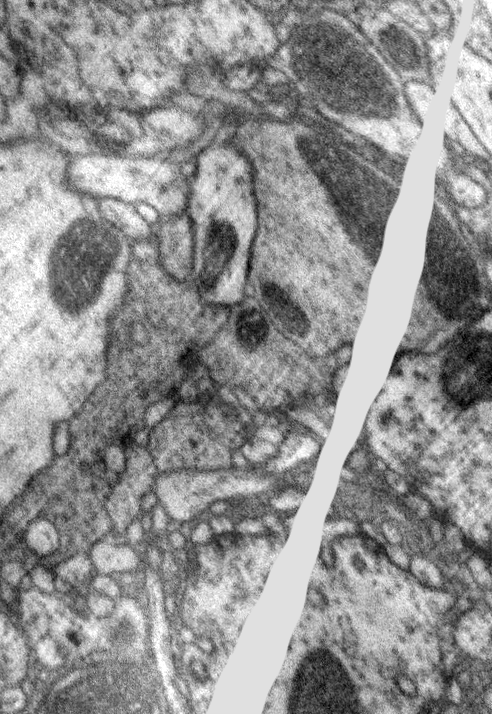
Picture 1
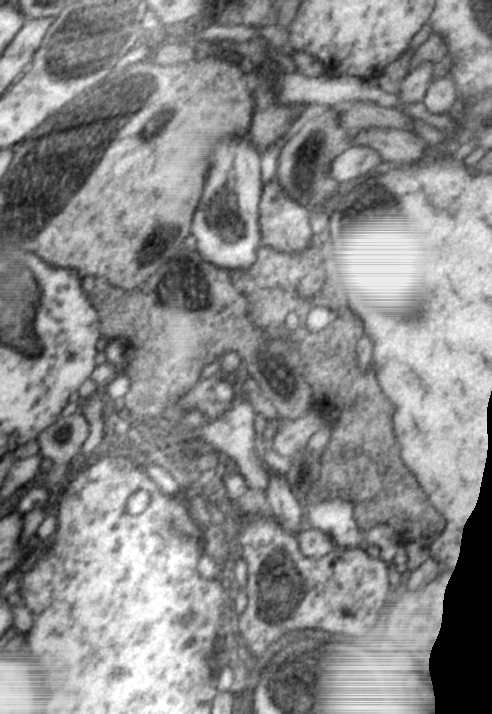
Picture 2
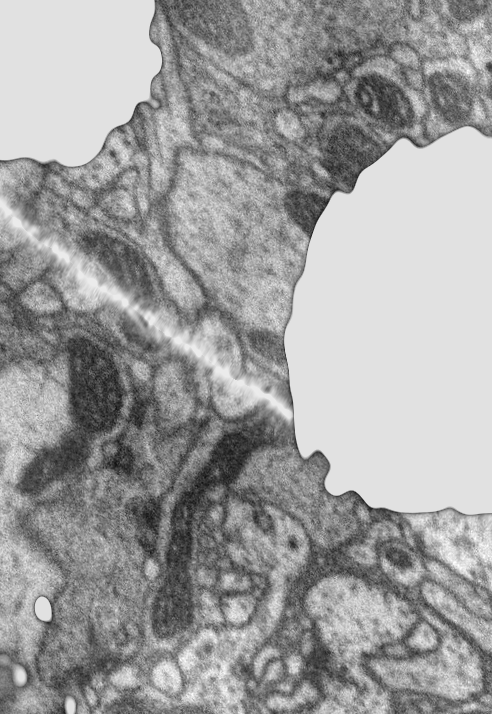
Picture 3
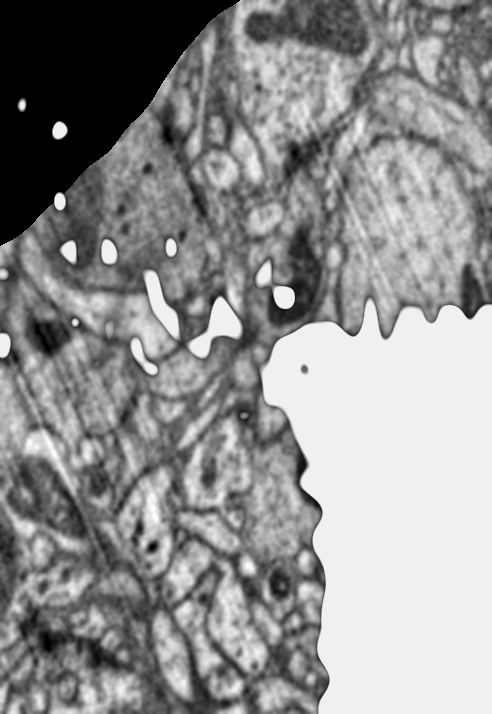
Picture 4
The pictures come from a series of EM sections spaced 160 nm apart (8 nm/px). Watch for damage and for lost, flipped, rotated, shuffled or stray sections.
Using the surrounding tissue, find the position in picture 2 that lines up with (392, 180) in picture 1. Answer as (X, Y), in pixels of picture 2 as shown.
(55, 114)

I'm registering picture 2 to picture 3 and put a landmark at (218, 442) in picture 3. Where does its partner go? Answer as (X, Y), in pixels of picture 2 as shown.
(247, 314)

